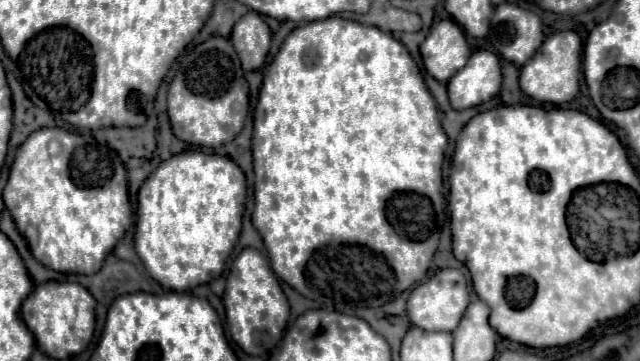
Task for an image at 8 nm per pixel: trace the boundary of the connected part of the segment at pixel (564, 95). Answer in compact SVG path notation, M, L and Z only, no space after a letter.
M557 32L545 38L545 44L539 48L537 56L521 68L519 86L521 90L537 102L565 104L579 94L579 72L581 72L581 52L583 44L575 32Z

